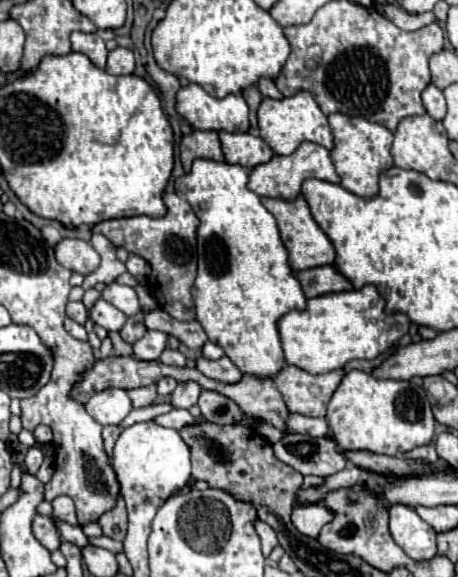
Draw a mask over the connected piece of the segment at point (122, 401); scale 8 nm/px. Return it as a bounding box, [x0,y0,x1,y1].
[85,389,133,425]

